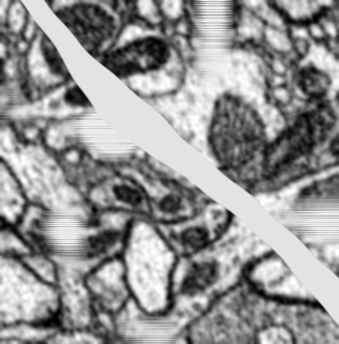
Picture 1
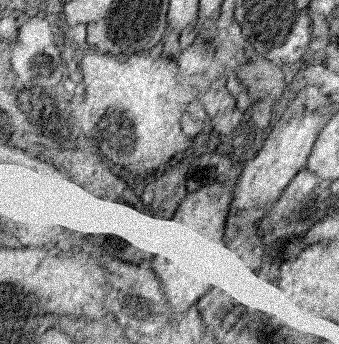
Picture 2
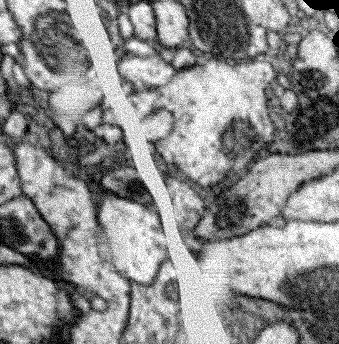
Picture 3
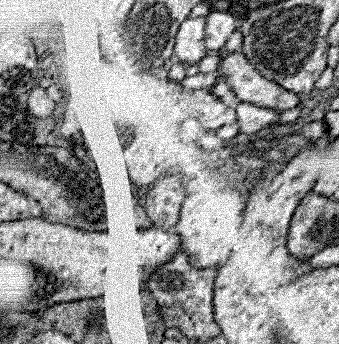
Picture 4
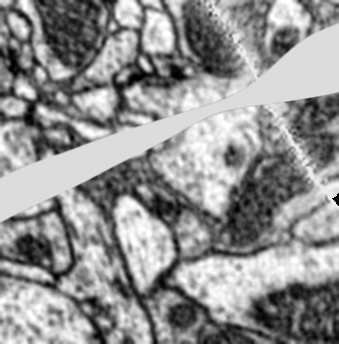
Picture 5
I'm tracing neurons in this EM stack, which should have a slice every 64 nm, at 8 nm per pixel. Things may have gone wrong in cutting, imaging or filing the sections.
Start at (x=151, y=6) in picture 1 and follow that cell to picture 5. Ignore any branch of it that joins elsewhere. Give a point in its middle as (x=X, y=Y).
(x=128, y=12)

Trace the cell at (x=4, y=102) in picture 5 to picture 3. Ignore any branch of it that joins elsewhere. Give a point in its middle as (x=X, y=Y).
(x=17, y=125)

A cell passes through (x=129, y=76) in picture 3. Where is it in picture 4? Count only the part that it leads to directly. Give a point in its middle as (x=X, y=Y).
(x=199, y=81)

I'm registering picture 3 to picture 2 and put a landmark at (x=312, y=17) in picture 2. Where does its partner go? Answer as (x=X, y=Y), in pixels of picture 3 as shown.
(x=18, y=43)

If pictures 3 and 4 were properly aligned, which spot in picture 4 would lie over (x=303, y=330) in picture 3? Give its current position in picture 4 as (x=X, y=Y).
(x=18, y=326)

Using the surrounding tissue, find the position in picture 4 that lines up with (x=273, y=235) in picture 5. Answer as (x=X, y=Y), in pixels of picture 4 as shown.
(x=57, y=213)

